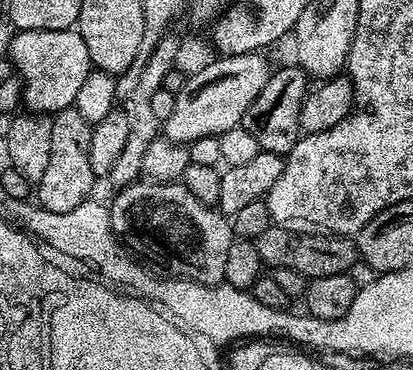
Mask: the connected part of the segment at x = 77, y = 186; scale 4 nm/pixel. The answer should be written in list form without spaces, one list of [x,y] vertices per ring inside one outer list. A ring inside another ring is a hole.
[[[74,107],[58,111],[52,117],[50,127],[50,163],[35,186],[34,197],[41,209],[46,211],[74,211],[78,203],[93,196],[92,184],[98,181],[91,169],[90,143],[93,126]],[[37,197],[37,198],[36,198]]]

